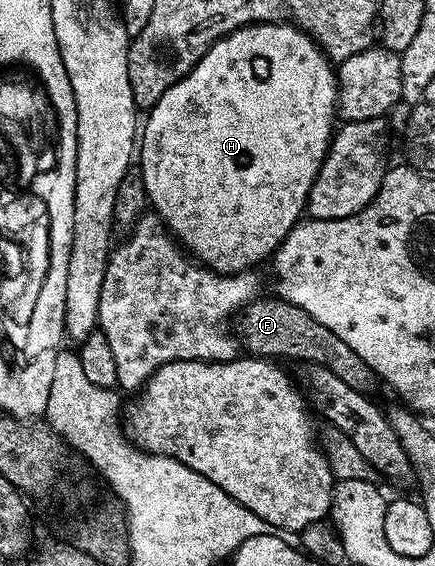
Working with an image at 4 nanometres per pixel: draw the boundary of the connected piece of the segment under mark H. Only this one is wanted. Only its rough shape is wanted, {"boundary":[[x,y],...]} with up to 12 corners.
{"boundary":[[290,23],[224,35],[147,112],[138,170],[236,275],[301,222],[336,71]]}

